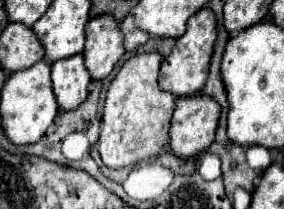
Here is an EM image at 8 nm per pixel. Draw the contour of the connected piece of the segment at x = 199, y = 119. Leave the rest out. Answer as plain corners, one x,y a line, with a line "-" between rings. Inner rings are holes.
210,95
178,97
170,127
170,149
178,157
192,157
214,143
220,119
220,103

